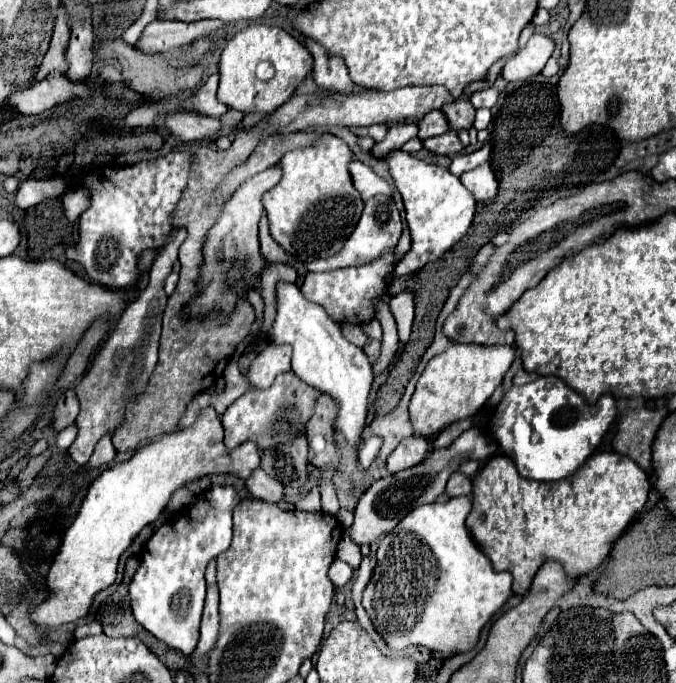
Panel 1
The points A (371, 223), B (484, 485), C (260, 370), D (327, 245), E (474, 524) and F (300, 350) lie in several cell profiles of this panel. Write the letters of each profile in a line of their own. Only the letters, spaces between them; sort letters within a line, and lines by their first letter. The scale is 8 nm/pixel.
A
B E
C
D
F

